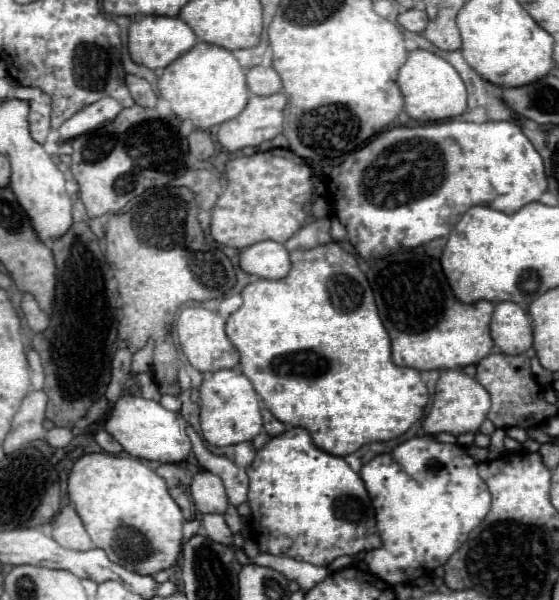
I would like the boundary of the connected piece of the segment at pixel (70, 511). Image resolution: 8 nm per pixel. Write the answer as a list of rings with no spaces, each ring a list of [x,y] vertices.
[[[64,506],[54,522],[52,522],[52,538],[70,550],[90,550],[94,548],[80,516],[76,514],[76,510],[72,506]]]

